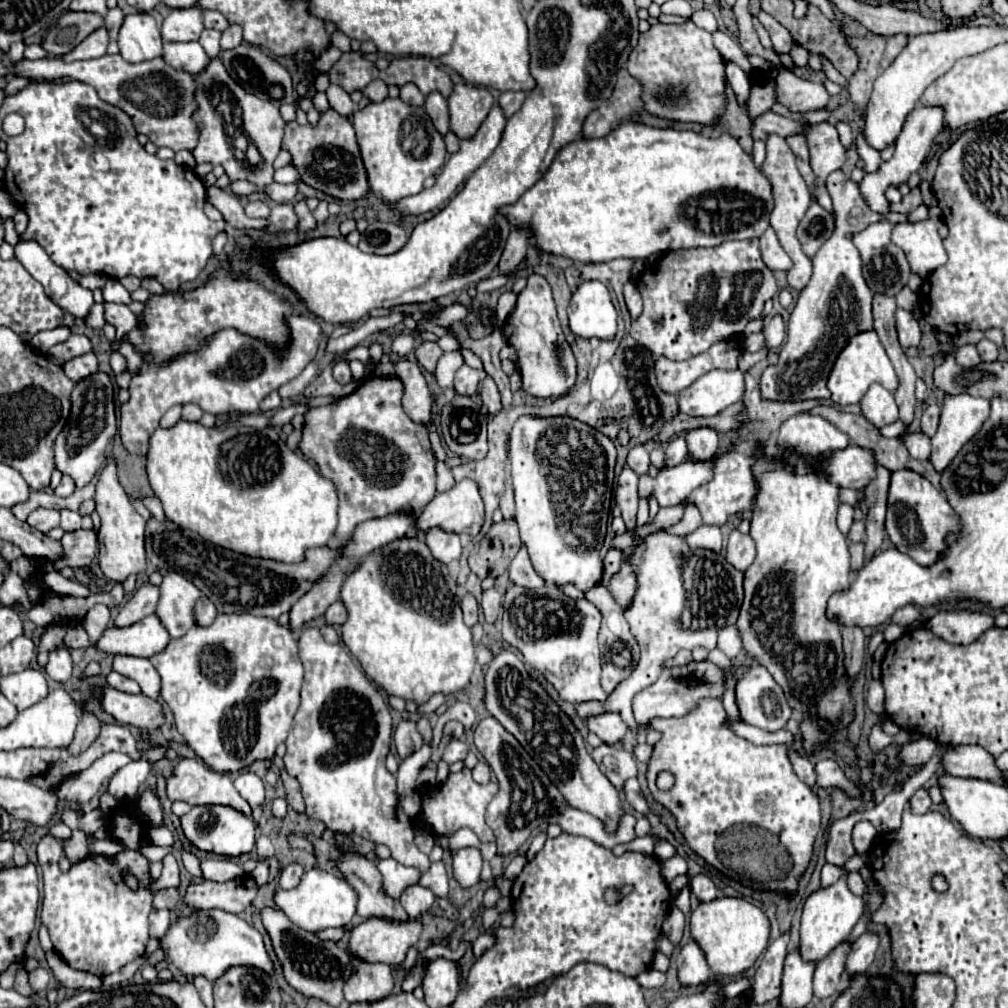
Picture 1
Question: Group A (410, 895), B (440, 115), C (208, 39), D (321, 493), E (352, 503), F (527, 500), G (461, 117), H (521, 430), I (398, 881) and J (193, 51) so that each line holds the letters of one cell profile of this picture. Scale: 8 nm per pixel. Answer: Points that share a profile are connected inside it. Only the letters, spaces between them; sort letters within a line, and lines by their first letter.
A
B
C
D
E
F H
G
I
J

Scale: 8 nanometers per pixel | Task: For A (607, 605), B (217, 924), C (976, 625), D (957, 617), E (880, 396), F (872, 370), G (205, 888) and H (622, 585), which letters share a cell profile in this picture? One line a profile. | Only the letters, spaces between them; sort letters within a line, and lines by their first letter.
A
B
C D
E
F
G
H

